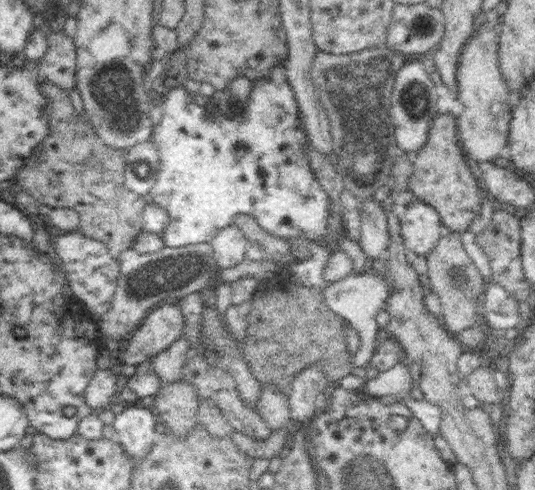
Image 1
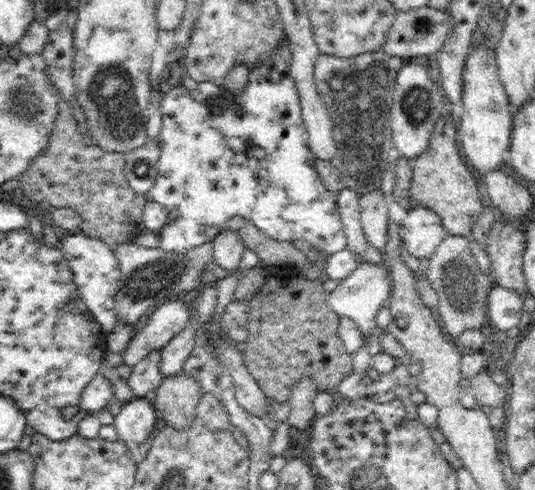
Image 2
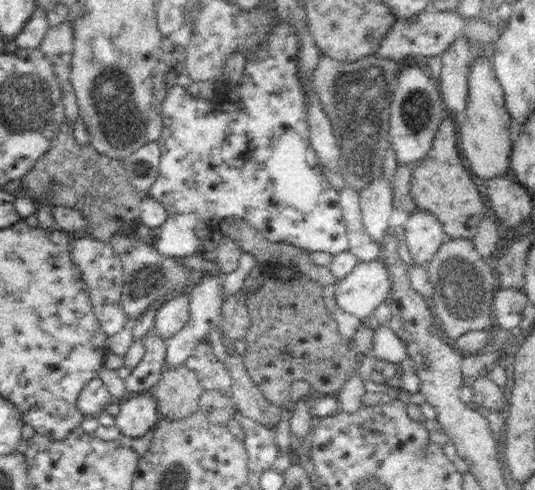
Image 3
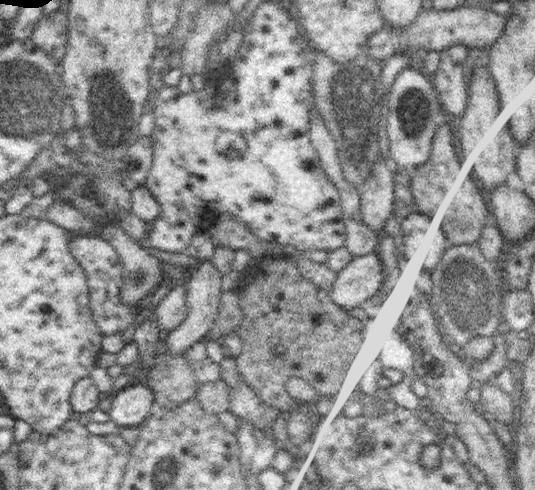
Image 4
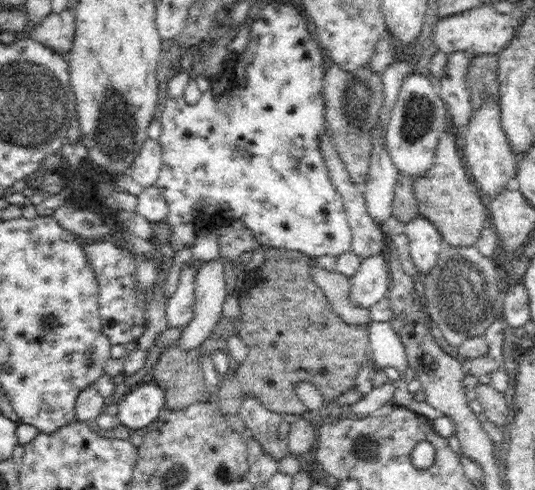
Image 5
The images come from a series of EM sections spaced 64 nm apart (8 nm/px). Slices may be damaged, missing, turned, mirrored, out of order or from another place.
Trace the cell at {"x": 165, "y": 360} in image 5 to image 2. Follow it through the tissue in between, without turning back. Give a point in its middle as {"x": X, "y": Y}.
{"x": 176, "y": 400}

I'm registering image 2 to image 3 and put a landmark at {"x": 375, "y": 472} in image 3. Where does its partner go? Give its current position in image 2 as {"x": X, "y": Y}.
{"x": 375, "y": 472}

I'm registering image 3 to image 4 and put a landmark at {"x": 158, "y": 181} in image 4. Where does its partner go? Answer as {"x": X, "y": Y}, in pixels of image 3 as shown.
{"x": 166, "y": 186}

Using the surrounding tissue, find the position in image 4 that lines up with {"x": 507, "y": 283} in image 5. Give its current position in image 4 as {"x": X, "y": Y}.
{"x": 510, "y": 285}

